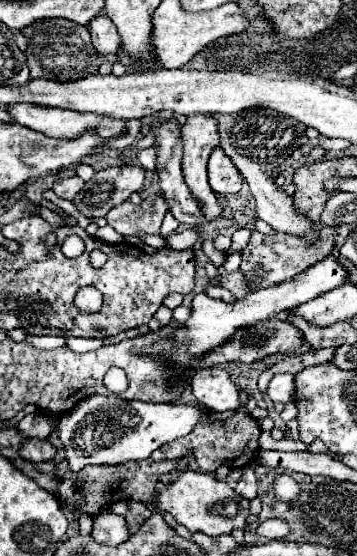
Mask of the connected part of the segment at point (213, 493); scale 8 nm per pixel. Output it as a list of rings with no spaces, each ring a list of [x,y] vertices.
[[[184,472],[180,474],[166,490],[158,494],[158,500],[154,504],[162,512],[170,512],[174,520],[182,526],[186,526],[190,532],[204,532],[210,536],[220,534],[232,534],[232,530],[246,532],[248,528],[248,516],[250,516],[250,502],[234,492],[226,482],[216,480],[210,474],[204,472]]]

